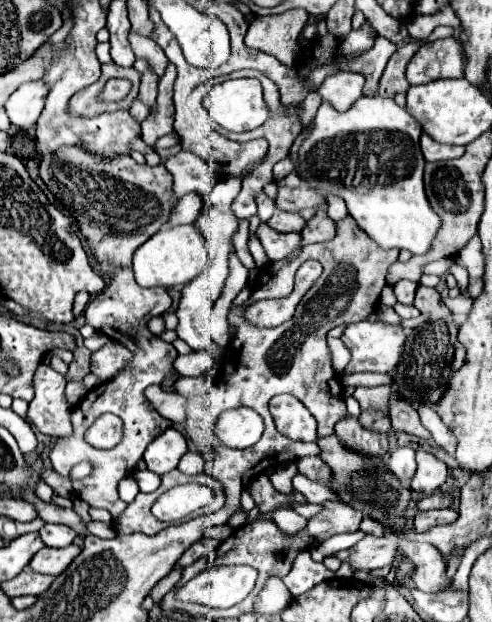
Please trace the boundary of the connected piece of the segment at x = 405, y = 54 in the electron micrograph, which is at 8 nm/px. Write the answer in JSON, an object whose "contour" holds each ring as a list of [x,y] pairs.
{"contour":[[[405,44],[401,46],[393,58],[389,58],[389,64],[381,76],[381,82],[379,82],[379,94],[385,96],[385,98],[393,98],[395,94],[399,92],[407,92],[409,88],[409,82],[405,78],[405,66],[407,62],[411,60],[411,56],[419,50],[419,44]]]}

